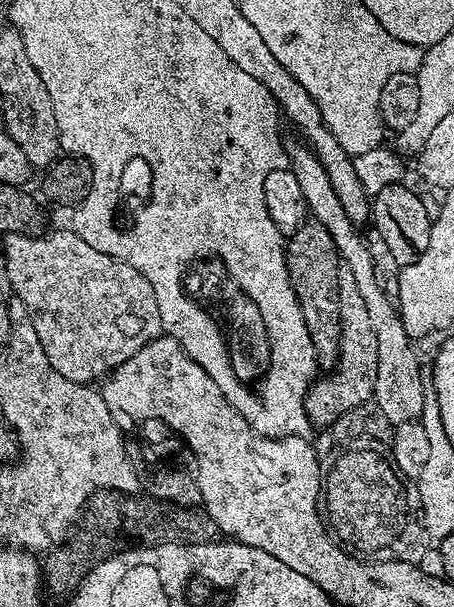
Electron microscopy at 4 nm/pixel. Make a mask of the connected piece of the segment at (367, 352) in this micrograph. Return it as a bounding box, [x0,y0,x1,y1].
[306,265,376,428]

